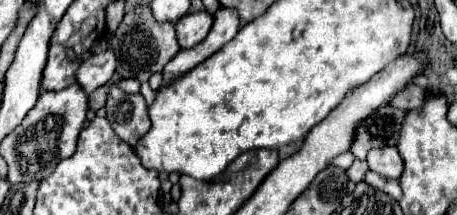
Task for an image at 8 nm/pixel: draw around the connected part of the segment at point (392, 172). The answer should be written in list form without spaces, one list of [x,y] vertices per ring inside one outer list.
[[[385,146],[385,148],[375,148],[367,156],[367,164],[373,172],[389,178],[389,180],[399,180],[403,172],[403,160],[397,152],[397,148]]]

